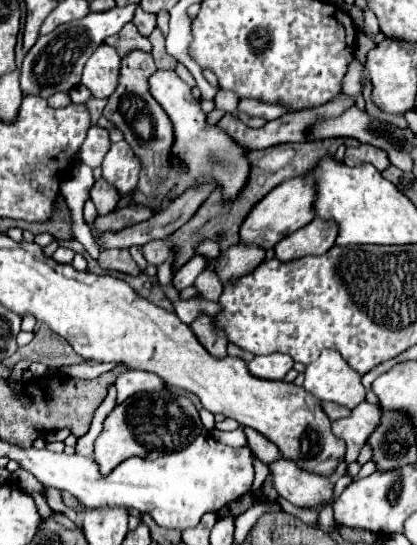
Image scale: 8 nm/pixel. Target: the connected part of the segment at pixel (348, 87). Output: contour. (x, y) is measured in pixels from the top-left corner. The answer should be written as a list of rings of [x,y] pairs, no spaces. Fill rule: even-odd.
[[[355,60],[353,66],[349,68],[349,74],[345,74],[345,90],[343,90],[343,92],[353,94],[358,109],[360,111],[366,111],[366,103],[362,95],[361,86],[359,86],[361,74],[363,74],[363,66],[359,64],[359,60]]]

